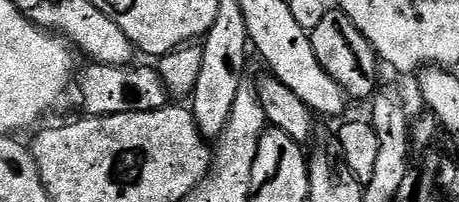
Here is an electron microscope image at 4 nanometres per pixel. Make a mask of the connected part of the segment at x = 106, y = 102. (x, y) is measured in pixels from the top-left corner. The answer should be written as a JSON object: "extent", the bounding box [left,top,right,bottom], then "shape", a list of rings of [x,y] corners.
{"extent":[77,63,169,117],"shape":[[[132,63],[130,65],[88,64],[88,69],[80,68],[77,73],[77,89],[83,100],[83,113],[92,117],[112,117],[126,113],[148,113],[166,109],[169,94],[161,79],[158,68]]]}

